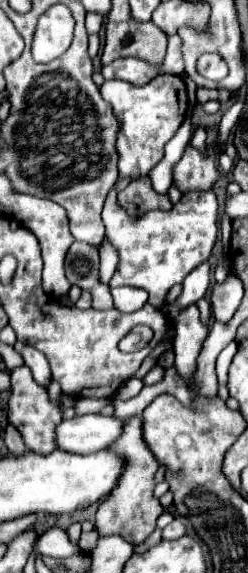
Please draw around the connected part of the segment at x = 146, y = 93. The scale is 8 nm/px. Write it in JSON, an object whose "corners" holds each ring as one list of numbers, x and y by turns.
{"corners":[[159,74,145,86,133,86,123,80,107,80,101,86,101,96,113,106,121,124,117,136,119,178,137,180,137,176,147,176,149,170,161,162,165,144,175,136,177,128,185,120,187,90,183,78,177,74]]}

